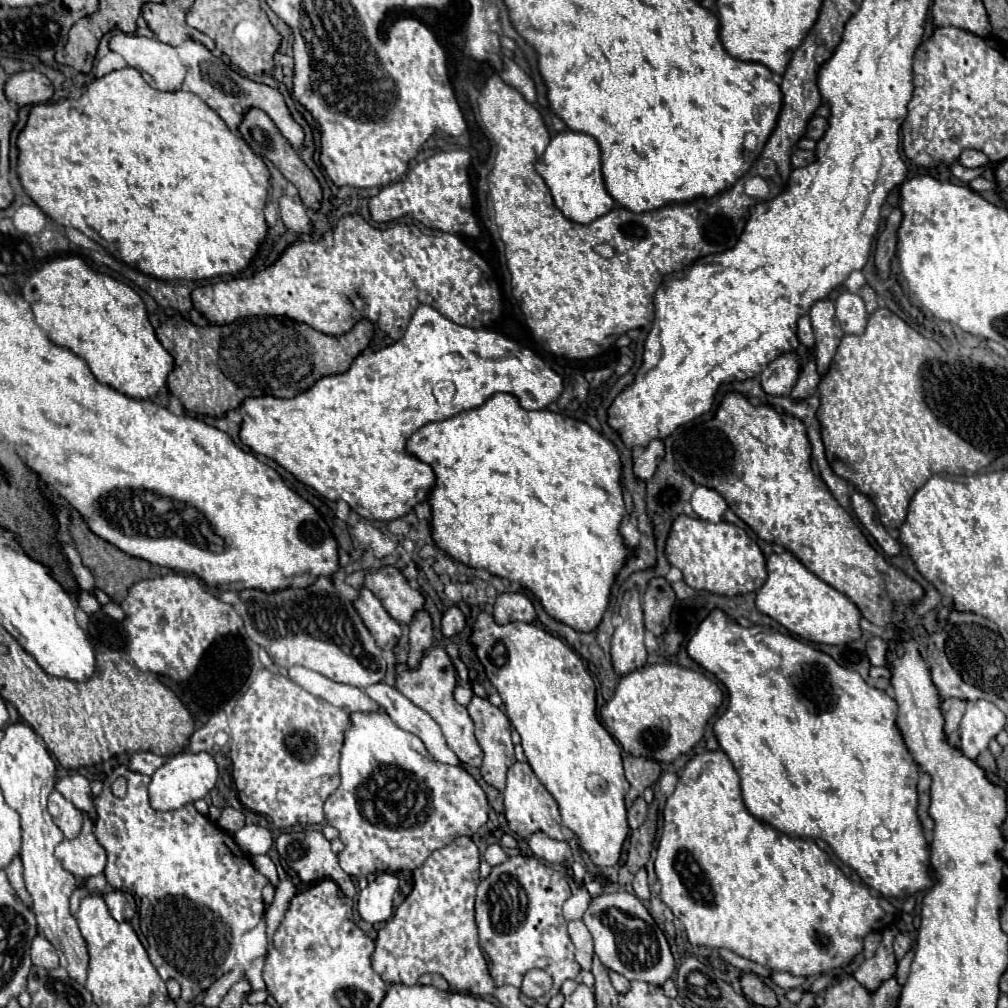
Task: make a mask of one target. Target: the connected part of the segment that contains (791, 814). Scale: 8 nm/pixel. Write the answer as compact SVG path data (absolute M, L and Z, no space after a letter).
M713 609L701 621L701 625L697 627L697 631L691 635L691 639L687 643L687 653L703 669L713 673L729 691L729 705L727 705L725 713L715 721L713 731L715 731L715 737L717 737L721 749L727 753L727 757L731 759L731 763L741 779L743 803L751 815L755 815L759 821L769 823L771 827L783 831L785 835L823 839L825 843L829 843L829 847L835 851L835 855L845 865L849 865L851 869L855 869L859 873L859 877L863 879L865 885L869 885L871 889L879 891L885 897L913 895L917 891L925 891L925 889L933 887L933 879L929 875L929 847L923 837L921 823L917 819L917 789L915 789L915 785L917 785L919 769L917 769L913 757L909 755L909 751L903 743L903 737L895 725L895 717L897 717L895 699L891 699L885 691L879 691L879 689L867 685L859 673L841 667L829 655L805 645L803 641L799 641L791 635L783 635L767 625L743 627L737 621L731 621L725 615L725 611L721 611L721 609Z

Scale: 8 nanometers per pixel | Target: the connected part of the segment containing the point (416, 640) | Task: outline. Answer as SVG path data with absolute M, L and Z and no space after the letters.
M417 611L411 621L411 633L409 633L409 645L411 653L407 659L409 667L417 667L423 651L431 647L433 641L433 629L431 629L431 617L425 611Z

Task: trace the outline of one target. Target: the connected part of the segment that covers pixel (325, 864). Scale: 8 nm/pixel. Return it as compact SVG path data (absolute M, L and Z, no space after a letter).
M307 831L305 835L281 833L281 835L277 837L275 845L277 845L279 855L287 861L287 865L289 865L291 869L297 871L297 875L299 875L299 879L301 879L303 883L315 883L315 881L321 881L321 879L333 879L347 897L355 897L357 889L355 889L355 883L353 883L351 875L347 875L347 873L341 869L337 855L331 851L331 843L325 839L325 835L323 835L321 831Z

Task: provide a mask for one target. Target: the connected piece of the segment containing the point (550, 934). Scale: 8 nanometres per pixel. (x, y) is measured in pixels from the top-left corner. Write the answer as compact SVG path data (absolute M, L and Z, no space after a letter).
M525 855L509 857L505 863L493 867L491 875L477 885L475 919L479 927L479 943L497 985L521 987L527 971L543 969L553 977L553 989L537 999L537 1003L543 1003L559 993L565 979L577 977L581 967L575 963L567 921L561 913L569 895L571 887L565 875L543 861Z

